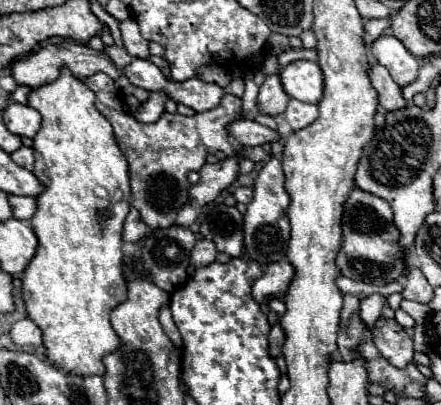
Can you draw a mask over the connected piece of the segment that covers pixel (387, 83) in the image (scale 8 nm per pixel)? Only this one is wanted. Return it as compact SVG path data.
M373 63L373 67L371 67L371 83L377 89L379 103L387 111L397 111L397 109L405 107L405 101L401 97L401 87L391 79L389 71L383 65Z

